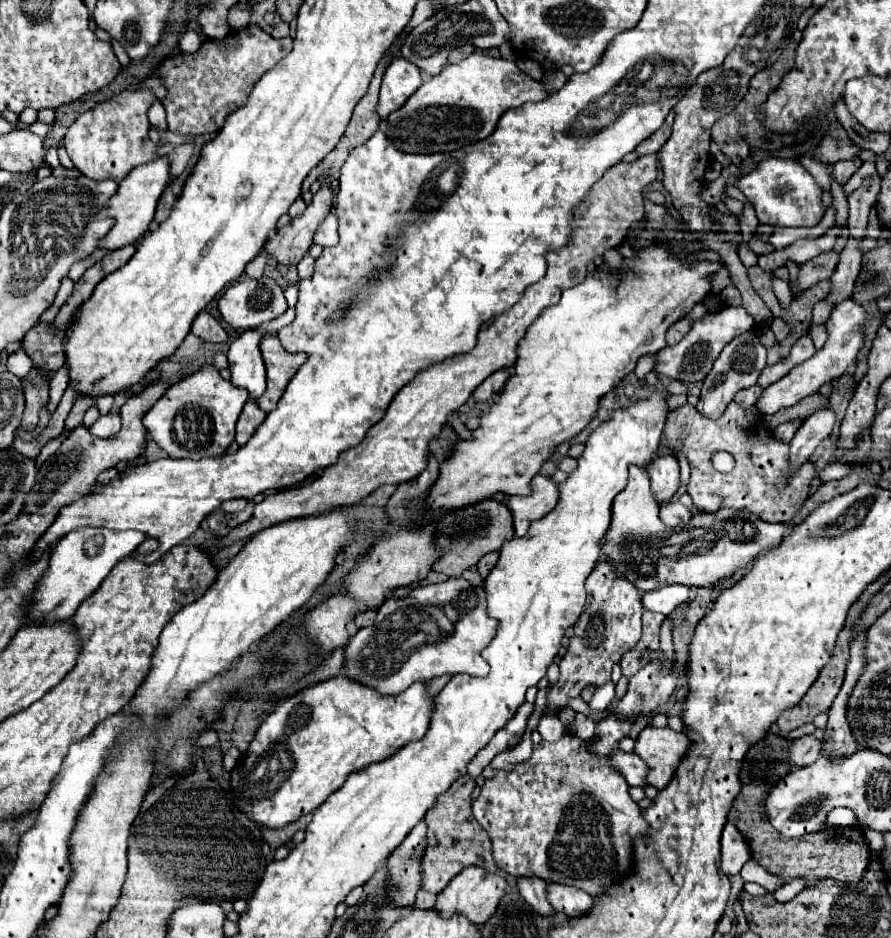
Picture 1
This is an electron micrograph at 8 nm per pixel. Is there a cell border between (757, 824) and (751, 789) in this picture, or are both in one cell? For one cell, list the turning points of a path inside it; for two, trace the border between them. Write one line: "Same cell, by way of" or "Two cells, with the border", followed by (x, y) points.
Same cell, by way of (750, 824)

